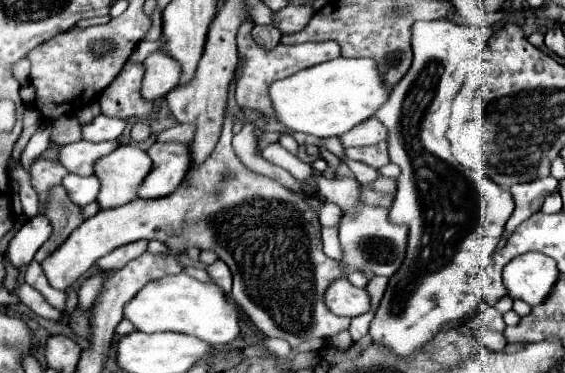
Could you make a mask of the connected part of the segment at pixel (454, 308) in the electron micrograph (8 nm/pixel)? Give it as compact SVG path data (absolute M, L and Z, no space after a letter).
M447 19L415 21L411 25L411 69L401 83L393 87L389 101L375 113L375 117L389 129L389 157L401 167L399 191L395 193L389 215L393 223L405 223L409 227L409 247L401 269L389 279L389 287L379 309L375 311L369 333L375 343L389 347L399 357L421 349L435 337L441 325L475 313L479 297L473 293L471 283L487 267L487 263L491 263L491 255L503 235L503 223L509 219L515 207L509 189L499 187L485 173L459 165L451 155L449 141L445 137L451 117L451 103L461 89L471 63L471 35L471 25L455 25Z

